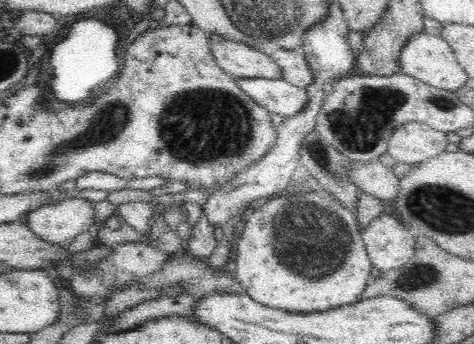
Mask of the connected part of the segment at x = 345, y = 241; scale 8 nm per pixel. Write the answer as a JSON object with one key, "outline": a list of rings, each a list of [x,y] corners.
{"outline":[[[307,188],[298,190],[291,195],[277,194],[271,196],[268,201],[257,209],[250,211],[247,216],[243,232],[238,240],[238,256],[236,261],[232,264],[232,270],[235,274],[237,282],[240,282],[242,289],[246,291],[248,296],[274,310],[284,310],[285,312],[292,312],[293,314],[306,314],[306,312],[326,312],[340,306],[354,304],[360,300],[360,295],[368,286],[368,278],[371,274],[372,264],[363,242],[363,237],[360,232],[360,225],[356,214],[350,210],[345,209],[341,203],[335,200],[332,196],[326,195],[319,190],[310,190]]]}

